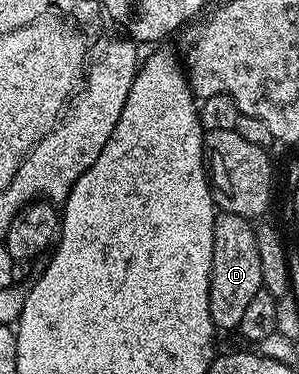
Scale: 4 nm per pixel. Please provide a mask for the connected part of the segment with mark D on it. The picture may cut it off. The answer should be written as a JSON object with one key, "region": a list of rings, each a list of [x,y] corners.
{"region":[[[218,212],[213,219],[213,262],[211,263],[211,319],[218,330],[233,329],[240,326],[243,315],[251,299],[259,290],[261,272],[259,271],[259,247],[257,230],[250,218],[234,213]]]}

